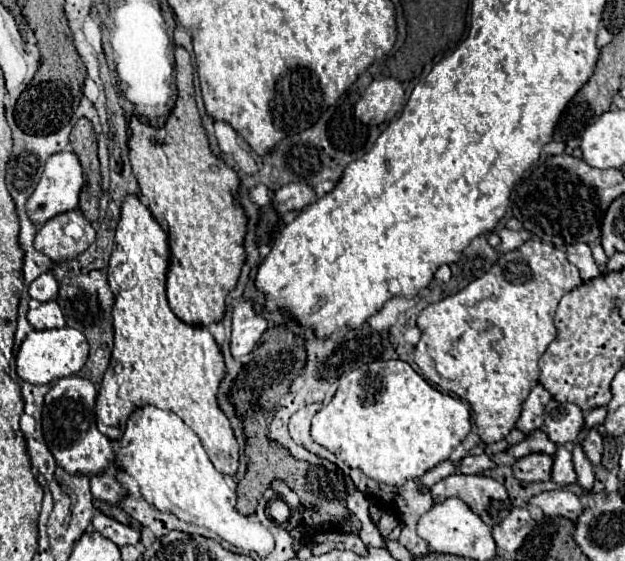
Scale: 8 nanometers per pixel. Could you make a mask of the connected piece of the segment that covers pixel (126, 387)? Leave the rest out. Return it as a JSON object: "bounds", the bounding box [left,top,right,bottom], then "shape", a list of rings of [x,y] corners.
{"bounds":[97,196,239,476],"shape":[[[127,196],[121,212],[121,220],[115,232],[115,246],[109,260],[108,282],[115,294],[113,308],[113,330],[115,348],[111,354],[109,368],[101,382],[101,392],[97,396],[97,428],[109,440],[121,440],[125,426],[135,408],[155,406],[161,410],[175,412],[191,430],[199,436],[205,452],[209,454],[213,466],[227,476],[235,476],[239,468],[239,442],[233,434],[231,422],[217,402],[217,390],[227,374],[223,354],[213,338],[205,338],[205,330],[183,324],[169,308],[165,294],[165,274],[169,272],[169,240],[161,226],[153,220],[147,206],[137,196]]]}

